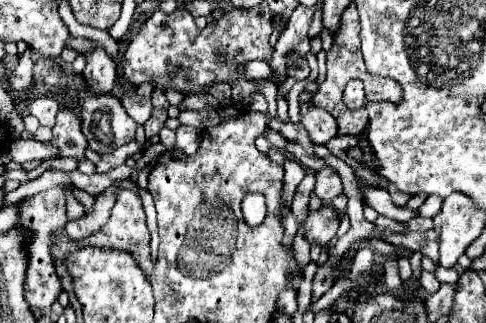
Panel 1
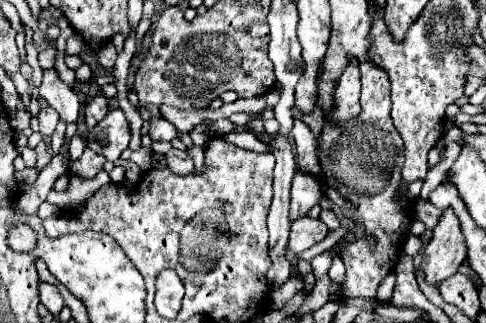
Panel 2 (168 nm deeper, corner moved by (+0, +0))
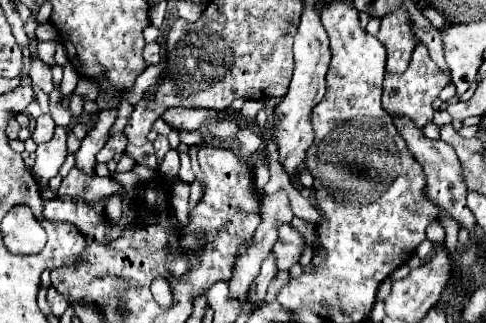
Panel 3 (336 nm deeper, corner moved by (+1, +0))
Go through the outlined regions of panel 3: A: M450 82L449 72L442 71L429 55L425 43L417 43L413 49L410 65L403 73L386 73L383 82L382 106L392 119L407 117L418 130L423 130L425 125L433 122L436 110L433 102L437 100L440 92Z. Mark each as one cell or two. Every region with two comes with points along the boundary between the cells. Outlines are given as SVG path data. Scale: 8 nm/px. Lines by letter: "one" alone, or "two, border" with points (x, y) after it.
A: one

